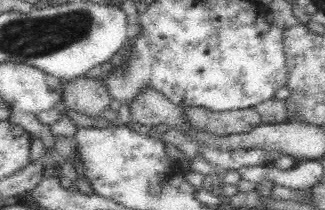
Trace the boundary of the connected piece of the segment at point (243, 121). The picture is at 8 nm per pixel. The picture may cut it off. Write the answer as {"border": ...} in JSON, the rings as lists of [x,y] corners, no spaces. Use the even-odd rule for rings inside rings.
{"border":[[[188,107],[184,116],[194,130],[206,130],[218,136],[250,131],[262,123],[260,114],[253,108],[217,112],[204,107]]]}

